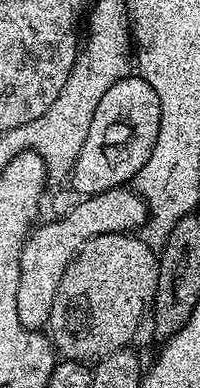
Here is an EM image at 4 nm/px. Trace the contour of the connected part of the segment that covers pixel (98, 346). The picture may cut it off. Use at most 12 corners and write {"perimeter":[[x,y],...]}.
{"perimeter":[[88,240],[52,300],[62,358],[133,343],[154,305],[155,247]]}

